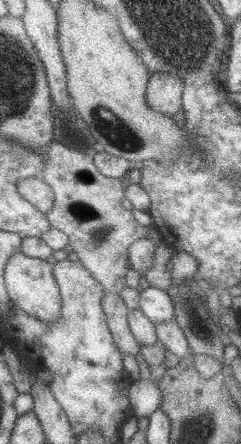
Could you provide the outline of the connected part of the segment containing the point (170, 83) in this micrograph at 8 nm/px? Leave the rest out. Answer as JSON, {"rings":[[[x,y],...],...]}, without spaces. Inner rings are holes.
{"rings":[[[167,72],[152,73],[146,92],[148,107],[162,115],[174,115],[182,109],[184,83]]]}

